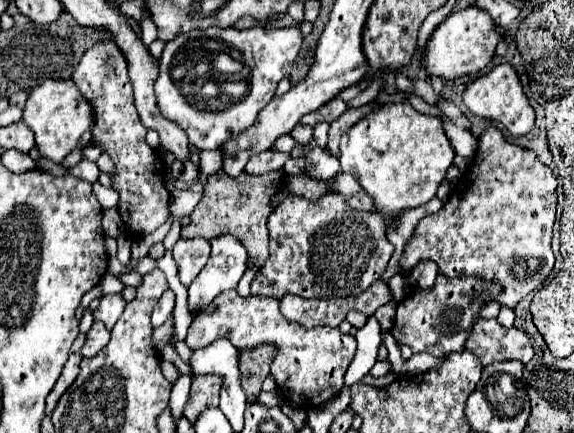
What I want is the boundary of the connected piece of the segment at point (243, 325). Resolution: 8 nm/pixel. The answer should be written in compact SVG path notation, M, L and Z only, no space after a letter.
M235 290L223 292L215 298L215 302L211 302L211 306L207 306L207 310L201 310L193 324L189 326L189 334L185 338L185 344L193 350L197 348L205 348L209 346L213 340L217 338L229 338L231 344L241 350L241 352L251 352L263 344L273 344L275 350L275 358L271 362L271 374L279 386L279 392L293 402L295 406L303 408L303 410L313 410L325 402L329 402L331 398L335 398L343 386L343 374L357 350L357 342L353 334L343 334L339 328L327 328L327 326L317 326L317 328L303 328L299 324L287 322L281 312L277 310L277 300L273 298L263 298L263 296L249 296L243 298L239 296Z

